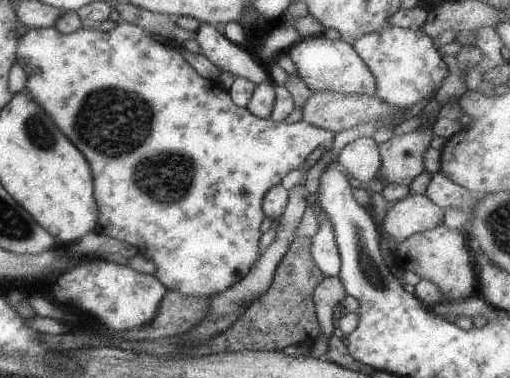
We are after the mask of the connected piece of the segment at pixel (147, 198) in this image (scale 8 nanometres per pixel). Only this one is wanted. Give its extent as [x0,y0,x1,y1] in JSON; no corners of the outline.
[16,22,336,297]

